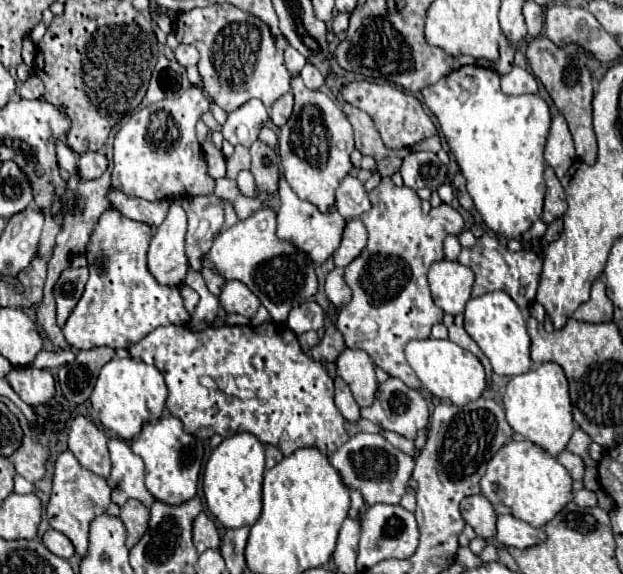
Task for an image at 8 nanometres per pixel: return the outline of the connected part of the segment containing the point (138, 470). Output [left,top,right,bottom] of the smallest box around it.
[108,438,154,509]

